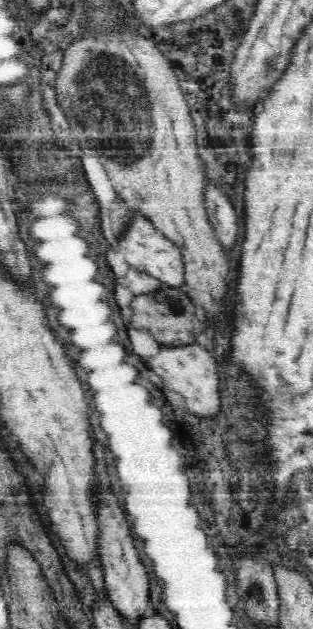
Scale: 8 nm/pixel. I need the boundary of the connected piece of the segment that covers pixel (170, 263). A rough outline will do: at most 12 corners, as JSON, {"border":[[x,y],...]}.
{"border":[[148,220],[111,246],[138,272],[185,290],[181,249]]}

